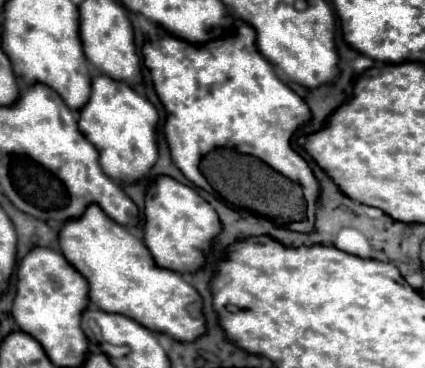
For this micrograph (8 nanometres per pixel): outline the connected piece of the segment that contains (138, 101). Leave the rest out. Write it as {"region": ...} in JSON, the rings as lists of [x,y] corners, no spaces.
{"region":[[[98,76],[92,82],[88,104],[80,110],[80,132],[98,148],[100,166],[106,176],[120,184],[134,184],[144,178],[158,160],[156,126],[160,122],[158,110],[146,98],[136,94],[124,82],[108,76]]]}

